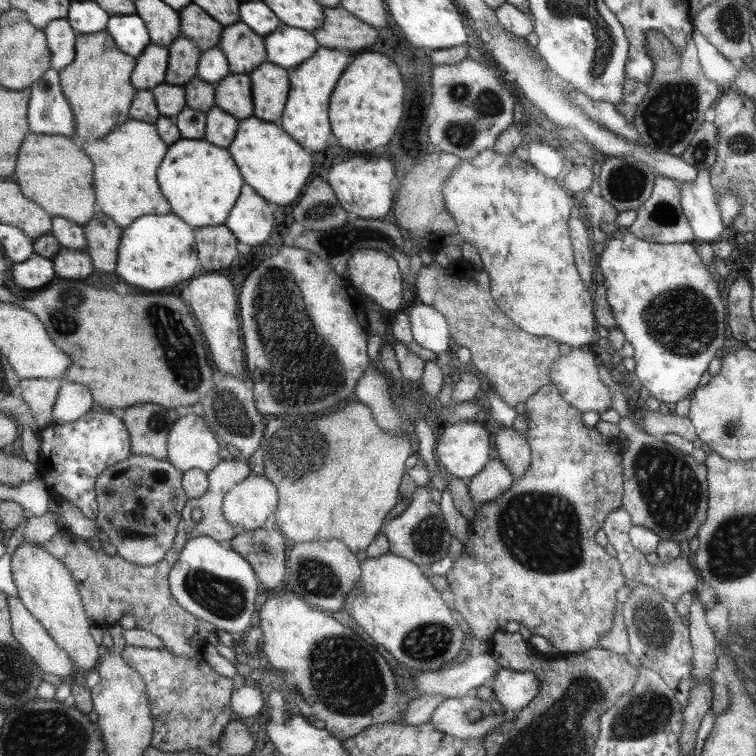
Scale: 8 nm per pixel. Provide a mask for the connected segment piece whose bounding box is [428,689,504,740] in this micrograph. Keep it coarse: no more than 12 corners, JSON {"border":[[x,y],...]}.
{"border":[[470,689],[443,699],[428,723],[485,740],[503,718]]}

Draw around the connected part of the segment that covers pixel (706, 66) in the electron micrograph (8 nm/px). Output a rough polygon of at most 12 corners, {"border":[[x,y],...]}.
{"border":[[697,30],[691,37],[704,75],[731,88],[740,64],[725,60]]}

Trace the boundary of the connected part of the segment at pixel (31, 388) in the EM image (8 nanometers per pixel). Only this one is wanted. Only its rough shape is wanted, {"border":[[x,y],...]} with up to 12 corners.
{"border":[[22,379],[41,430],[53,424],[59,379]]}

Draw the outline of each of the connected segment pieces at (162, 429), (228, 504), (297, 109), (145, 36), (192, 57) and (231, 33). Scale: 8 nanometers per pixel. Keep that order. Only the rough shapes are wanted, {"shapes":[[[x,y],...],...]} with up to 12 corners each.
{"shapes":[[[124,409],[130,454],[166,461],[175,409]],[[249,474],[223,497],[221,514],[241,532],[263,528],[277,492]],[[323,46],[289,70],[277,122],[299,146],[327,148],[327,104],[345,70]],[[137,15],[110,16],[105,31],[134,58],[150,44]],[[177,37],[166,49],[165,82],[181,87],[196,76],[201,51]],[[241,22],[222,28],[217,47],[230,74],[266,62],[264,37]]]}

